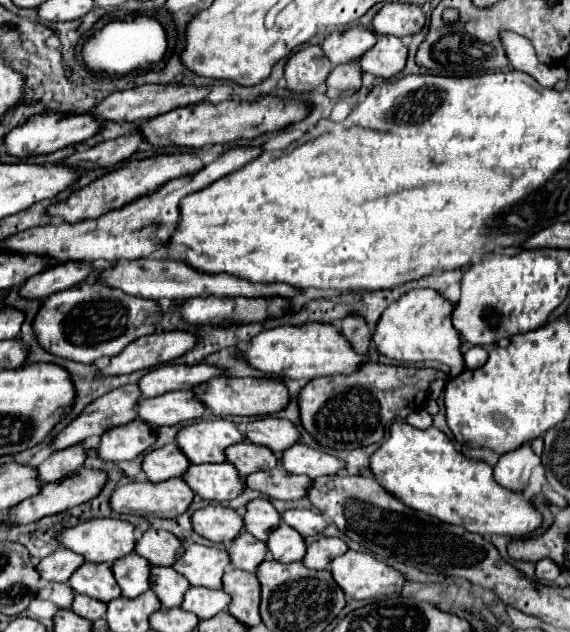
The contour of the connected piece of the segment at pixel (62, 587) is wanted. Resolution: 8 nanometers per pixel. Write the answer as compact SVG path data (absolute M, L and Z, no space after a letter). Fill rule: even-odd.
M64 582L64 584L44 584L38 592L38 598L52 600L60 608L70 608L72 600L74 600L74 592L68 586L68 582Z

